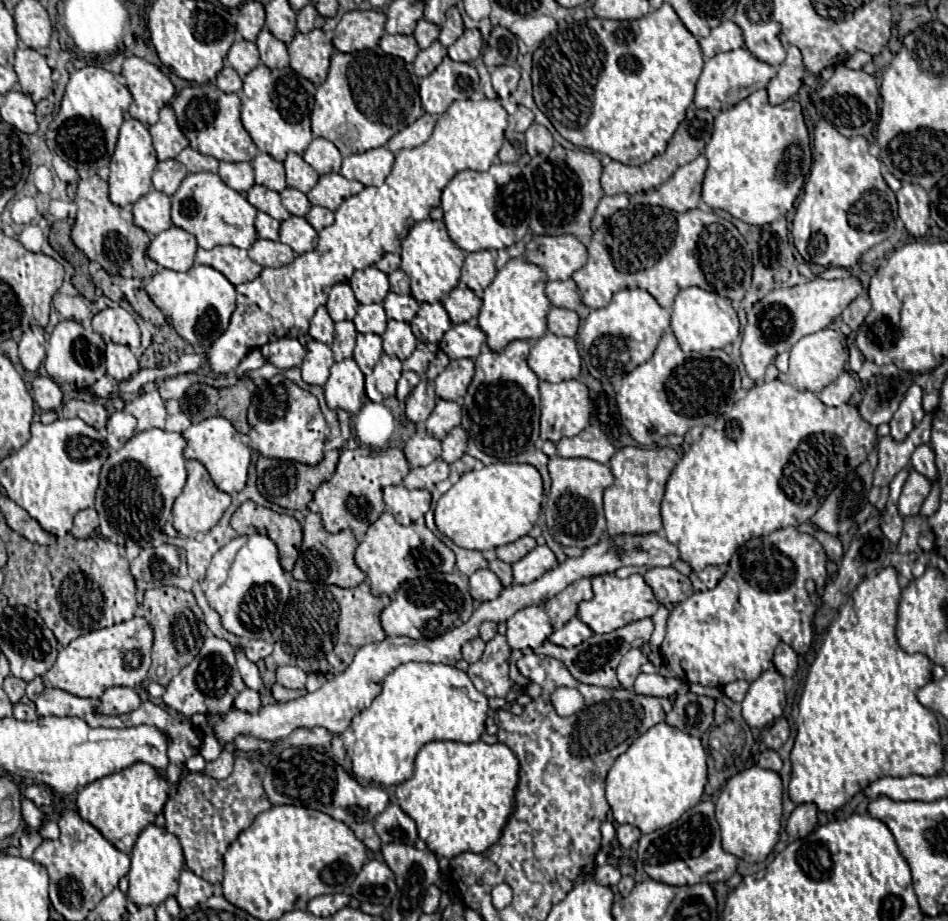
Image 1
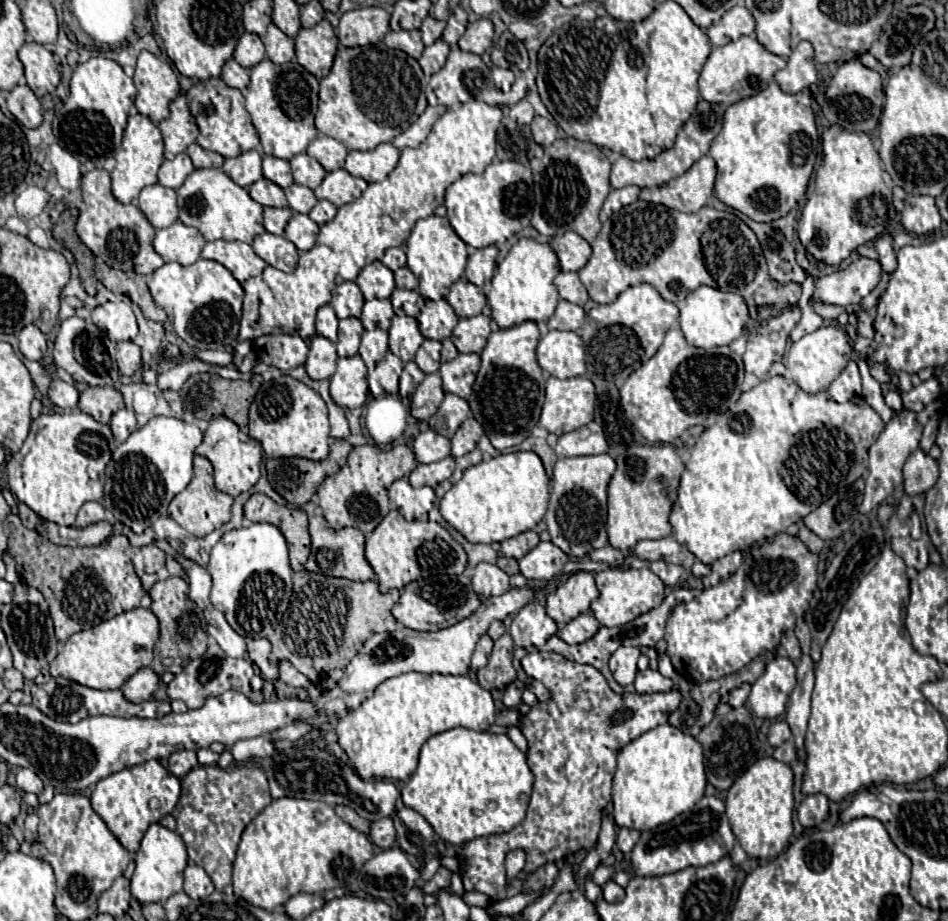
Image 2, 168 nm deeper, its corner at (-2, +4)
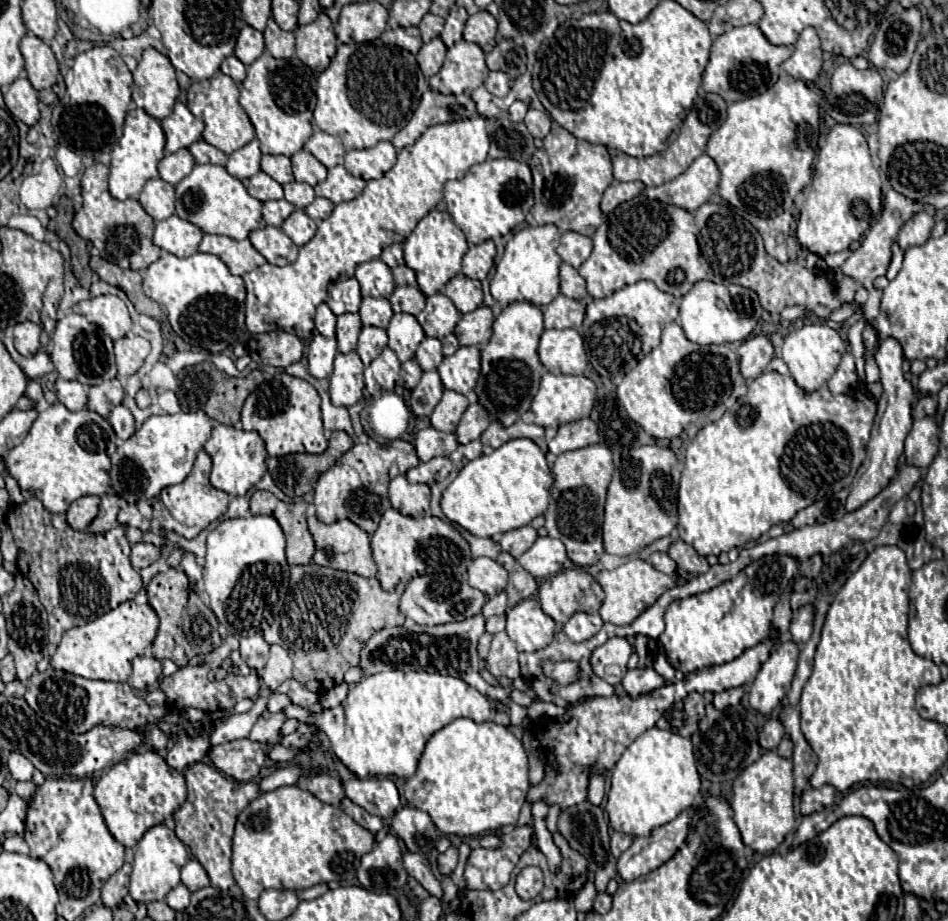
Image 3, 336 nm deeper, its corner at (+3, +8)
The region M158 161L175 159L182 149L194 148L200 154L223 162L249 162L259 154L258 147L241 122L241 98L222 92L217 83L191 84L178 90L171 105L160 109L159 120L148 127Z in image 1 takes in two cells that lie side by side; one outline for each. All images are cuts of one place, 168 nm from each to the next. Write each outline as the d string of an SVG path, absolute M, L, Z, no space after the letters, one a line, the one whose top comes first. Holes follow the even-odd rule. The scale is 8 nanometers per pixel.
M217 83L191 84L178 90L171 103L178 126L189 140L189 147L223 162L249 162L259 154L258 147L241 122L241 98L222 92Z
M171 105L160 109L159 120L148 127L158 161L175 159L182 149L189 147L189 140L182 134Z

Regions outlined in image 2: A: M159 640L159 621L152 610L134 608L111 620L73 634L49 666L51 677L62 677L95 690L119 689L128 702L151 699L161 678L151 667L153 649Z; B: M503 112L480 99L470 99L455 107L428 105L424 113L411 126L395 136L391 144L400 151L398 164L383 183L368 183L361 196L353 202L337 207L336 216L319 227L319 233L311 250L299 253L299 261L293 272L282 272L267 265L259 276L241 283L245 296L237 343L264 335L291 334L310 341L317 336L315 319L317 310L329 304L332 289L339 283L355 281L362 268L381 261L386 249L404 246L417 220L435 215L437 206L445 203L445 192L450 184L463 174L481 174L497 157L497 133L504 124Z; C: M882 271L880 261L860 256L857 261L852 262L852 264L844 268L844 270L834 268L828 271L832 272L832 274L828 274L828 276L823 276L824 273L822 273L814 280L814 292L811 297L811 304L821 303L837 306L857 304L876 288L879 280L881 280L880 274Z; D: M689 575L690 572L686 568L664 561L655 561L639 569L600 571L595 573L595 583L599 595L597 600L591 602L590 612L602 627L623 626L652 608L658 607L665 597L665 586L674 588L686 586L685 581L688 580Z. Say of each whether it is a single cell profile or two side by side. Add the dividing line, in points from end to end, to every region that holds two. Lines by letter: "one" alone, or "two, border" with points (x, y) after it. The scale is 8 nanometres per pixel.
A: two, border (150, 667), (138, 669), (118, 688)
B: two, border (447, 109), (431, 126), (425, 138), (417, 146), (407, 146), (400, 151)
C: one
D: two, border (649, 565), (649, 569), (665, 585)

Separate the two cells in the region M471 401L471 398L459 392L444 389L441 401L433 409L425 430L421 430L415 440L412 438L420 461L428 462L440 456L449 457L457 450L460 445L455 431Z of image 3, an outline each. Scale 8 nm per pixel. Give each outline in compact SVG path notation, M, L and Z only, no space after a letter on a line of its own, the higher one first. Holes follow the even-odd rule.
M444 389L441 401L435 406L428 419L428 426L441 430L441 432L455 433L471 401L471 398L459 392Z
M425 426L425 430L421 430L415 440L412 438L420 461L428 462L440 456L449 457L460 446L455 433L441 432L436 428Z

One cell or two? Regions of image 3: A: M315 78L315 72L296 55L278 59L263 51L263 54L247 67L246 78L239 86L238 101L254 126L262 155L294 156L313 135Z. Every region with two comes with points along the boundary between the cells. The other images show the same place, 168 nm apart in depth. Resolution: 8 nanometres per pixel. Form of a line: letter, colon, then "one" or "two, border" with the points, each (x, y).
A: one

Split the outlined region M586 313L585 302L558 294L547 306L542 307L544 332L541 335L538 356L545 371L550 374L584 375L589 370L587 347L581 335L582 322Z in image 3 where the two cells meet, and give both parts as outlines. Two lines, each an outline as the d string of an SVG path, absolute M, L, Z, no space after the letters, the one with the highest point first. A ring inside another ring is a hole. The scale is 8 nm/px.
M558 294L547 306L542 307L544 329L572 328L581 331L586 313L585 302Z
M544 329L538 356L550 374L584 375L589 370L587 347L578 329Z

